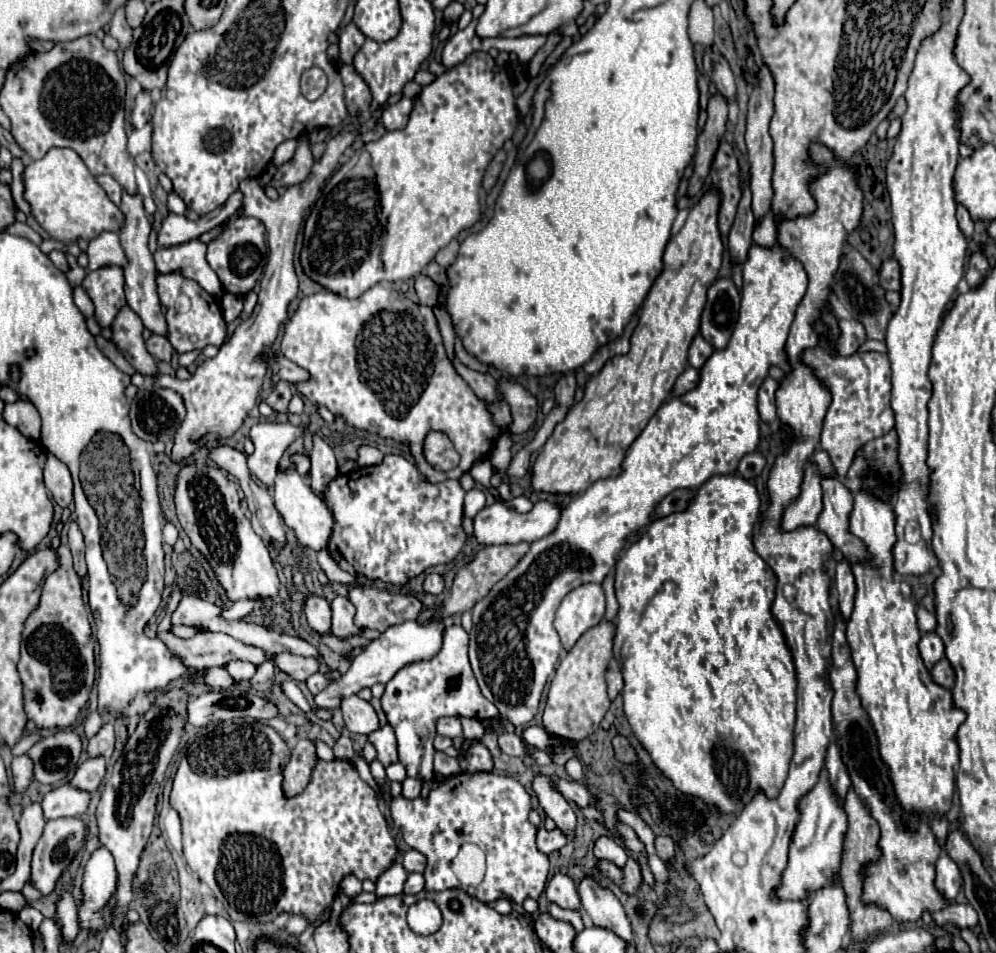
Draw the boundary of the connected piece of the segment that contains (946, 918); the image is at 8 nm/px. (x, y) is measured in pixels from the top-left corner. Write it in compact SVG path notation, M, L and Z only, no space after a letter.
M952 902L942 910L932 912L932 918L936 926L946 926L946 924L956 924L958 928L974 928L978 924L978 916L970 904L958 904Z

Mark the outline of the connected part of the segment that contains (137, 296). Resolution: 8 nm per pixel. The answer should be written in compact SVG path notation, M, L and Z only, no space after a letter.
M126 190L122 192L122 204L120 210L126 216L126 224L120 230L120 240L124 246L124 252L128 256L128 266L124 268L124 292L126 292L126 302L128 306L142 318L144 326L154 332L154 334L166 334L166 320L164 320L164 312L158 300L158 292L156 292L156 268L154 268L154 258L148 250L148 236L152 232L150 220L144 212L144 204L142 204L142 196L140 194L128 194Z

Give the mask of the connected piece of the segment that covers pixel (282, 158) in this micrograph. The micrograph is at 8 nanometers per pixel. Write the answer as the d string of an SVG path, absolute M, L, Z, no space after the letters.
M286 140L286 142L282 142L282 144L276 148L272 162L274 162L276 166L282 166L286 160L290 160L290 158L294 156L294 148L296 148L296 140Z

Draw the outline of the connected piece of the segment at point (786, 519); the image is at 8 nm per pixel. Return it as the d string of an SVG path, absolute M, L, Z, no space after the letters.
M804 464L804 480L800 484L800 494L786 506L780 526L784 532L794 532L802 526L812 526L822 510L822 488L818 470L812 464Z

